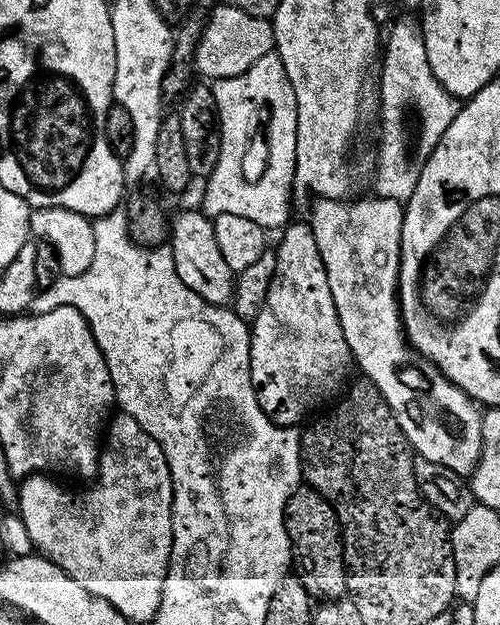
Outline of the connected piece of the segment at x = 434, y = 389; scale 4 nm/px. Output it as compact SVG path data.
M375 195L364 197L361 201L352 200L353 199L326 199L325 197L315 198L310 205L310 208L312 208L310 224L312 226L312 234L314 235L314 243L318 243L318 251L322 255L322 263L326 267L326 280L330 282L330 291L334 295L334 307L338 311L342 335L350 347L353 362L358 366L358 369L360 365L361 371L364 372L361 374L363 374L367 380L372 381L374 387L378 387L382 399L386 399L390 411L394 411L394 419L398 419L398 427L406 435L408 444L412 446L413 450L415 450L419 456L425 457L427 461L432 461L434 464L439 465L441 470L451 471L453 474L471 474L476 464L480 461L480 452L482 451L481 410L478 408L477 402L465 395L450 379L444 377L437 365L432 364L432 362L427 359L422 359L420 354L408 344L408 339L404 332L404 322L400 320L400 302L398 300L396 284L398 283L398 275L400 274L400 248L402 247L404 205L394 199L386 199L385 197L377 197Z

